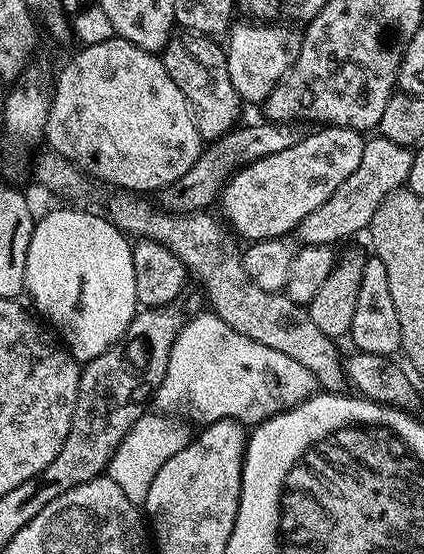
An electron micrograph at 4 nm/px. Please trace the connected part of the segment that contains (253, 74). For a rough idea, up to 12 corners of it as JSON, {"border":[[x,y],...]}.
{"border":[[287,23],[232,24],[225,41],[240,102],[262,103],[302,36]]}

